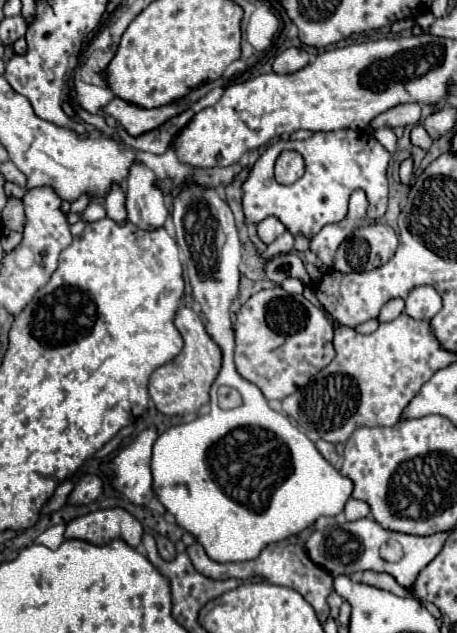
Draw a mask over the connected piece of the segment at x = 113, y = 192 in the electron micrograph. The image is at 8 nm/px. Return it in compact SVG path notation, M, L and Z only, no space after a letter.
M111 185L107 197L105 197L105 209L107 209L107 215L113 219L113 221L125 221L127 219L127 213L125 213L125 191L121 185Z

